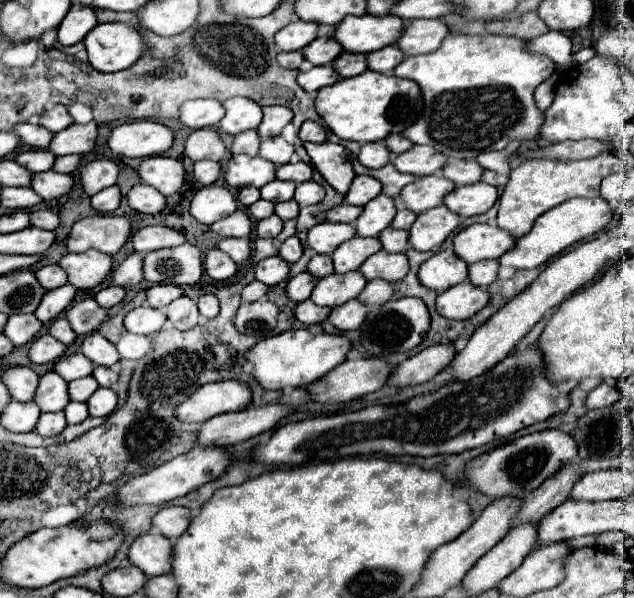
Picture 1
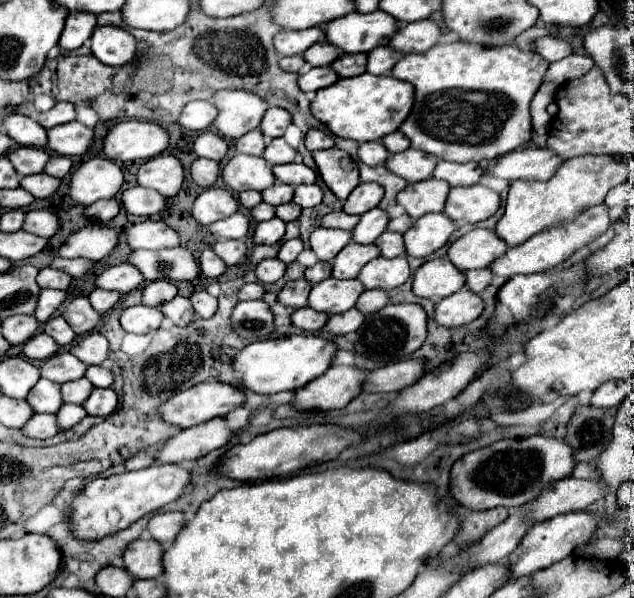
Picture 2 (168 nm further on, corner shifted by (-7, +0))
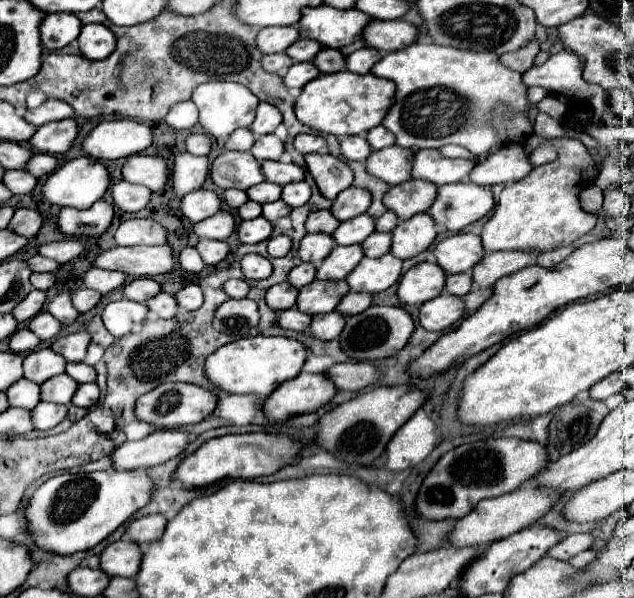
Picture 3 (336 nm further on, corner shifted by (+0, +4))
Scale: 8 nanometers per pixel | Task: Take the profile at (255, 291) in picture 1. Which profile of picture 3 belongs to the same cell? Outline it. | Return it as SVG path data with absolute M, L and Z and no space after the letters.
M227 280L223 284L223 290L229 298L245 298L249 292L249 284L245 280Z

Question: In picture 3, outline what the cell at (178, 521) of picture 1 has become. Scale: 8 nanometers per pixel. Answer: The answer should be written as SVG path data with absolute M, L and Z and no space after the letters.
M149 514L139 520L133 520L125 532L127 532L129 540L133 540L135 544L147 546L163 536L165 526L167 526L167 520L161 514Z

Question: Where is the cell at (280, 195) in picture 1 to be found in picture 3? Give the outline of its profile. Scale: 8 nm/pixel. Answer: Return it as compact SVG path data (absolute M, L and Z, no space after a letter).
M261 182L261 184L253 186L253 188L249 188L249 190L247 190L247 196L249 196L249 200L259 202L259 204L275 202L275 200L279 200L279 196L281 196L281 186L273 184L273 182L271 182L271 184L269 184L269 182Z

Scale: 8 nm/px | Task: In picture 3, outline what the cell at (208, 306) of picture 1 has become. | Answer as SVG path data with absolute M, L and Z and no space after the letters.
M187 284L185 288L181 288L177 292L175 300L177 300L179 308L183 308L187 312L189 310L197 310L203 304L203 292L201 292L201 288L197 284Z

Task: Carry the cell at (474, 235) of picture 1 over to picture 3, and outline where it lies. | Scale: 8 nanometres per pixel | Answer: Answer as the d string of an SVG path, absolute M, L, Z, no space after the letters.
M455 234L435 246L437 264L445 274L469 272L483 258L483 254L485 250L481 246L481 238L473 234Z

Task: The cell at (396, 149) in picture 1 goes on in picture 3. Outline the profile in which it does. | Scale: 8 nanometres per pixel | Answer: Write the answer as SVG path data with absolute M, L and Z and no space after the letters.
M383 126L371 128L371 130L367 132L365 140L369 142L369 146L371 146L373 150L381 150L381 148L387 148L387 146L393 146L393 144L395 144L393 132L389 132L389 130L383 128Z

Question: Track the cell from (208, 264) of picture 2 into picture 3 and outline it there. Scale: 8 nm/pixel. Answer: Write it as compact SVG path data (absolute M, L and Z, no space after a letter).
M183 248L181 254L179 254L179 264L181 264L183 270L195 272L195 274L205 268L205 264L203 264L203 260L201 260L201 256L195 248Z

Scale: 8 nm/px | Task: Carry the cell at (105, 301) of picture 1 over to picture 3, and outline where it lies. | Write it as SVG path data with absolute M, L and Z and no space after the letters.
M81 288L81 290L77 290L77 292L71 294L71 302L77 308L77 312L81 312L81 314L87 312L87 310L91 310L99 302L99 298L101 298L101 294L93 292L89 288Z

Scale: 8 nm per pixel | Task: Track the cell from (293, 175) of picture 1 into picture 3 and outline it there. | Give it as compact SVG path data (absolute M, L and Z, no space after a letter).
M265 160L261 164L261 168L263 168L263 174L265 174L265 180L275 182L279 186L303 180L303 170L297 164L283 164L283 162Z

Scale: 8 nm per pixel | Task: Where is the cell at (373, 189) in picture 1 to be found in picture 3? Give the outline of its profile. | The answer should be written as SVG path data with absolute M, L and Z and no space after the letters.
M351 186L351 188L343 190L343 192L335 198L331 212L333 212L333 216L335 216L339 222L345 222L345 220L351 220L351 218L367 212L369 204L371 204L369 192Z

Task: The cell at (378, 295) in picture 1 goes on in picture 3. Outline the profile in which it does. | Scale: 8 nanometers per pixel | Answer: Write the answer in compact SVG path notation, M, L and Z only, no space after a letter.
M349 292L341 298L341 302L337 306L337 312L341 312L343 316L355 316L357 312L363 312L369 306L371 306L371 294Z

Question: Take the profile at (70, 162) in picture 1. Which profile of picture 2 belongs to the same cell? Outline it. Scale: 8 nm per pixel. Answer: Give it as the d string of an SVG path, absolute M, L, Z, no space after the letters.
M52 156L52 160L48 162L48 166L44 168L46 174L56 176L56 178L64 178L72 168L72 160L66 156Z

